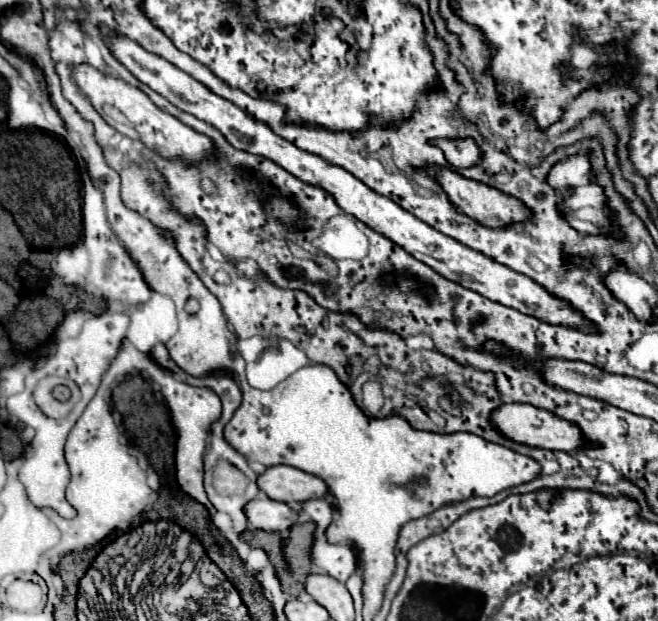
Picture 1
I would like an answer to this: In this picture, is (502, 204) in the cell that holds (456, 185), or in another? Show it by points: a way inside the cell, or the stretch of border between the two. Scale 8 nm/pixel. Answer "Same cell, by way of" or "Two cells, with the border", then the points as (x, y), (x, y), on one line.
Same cell, by way of (485, 200)

